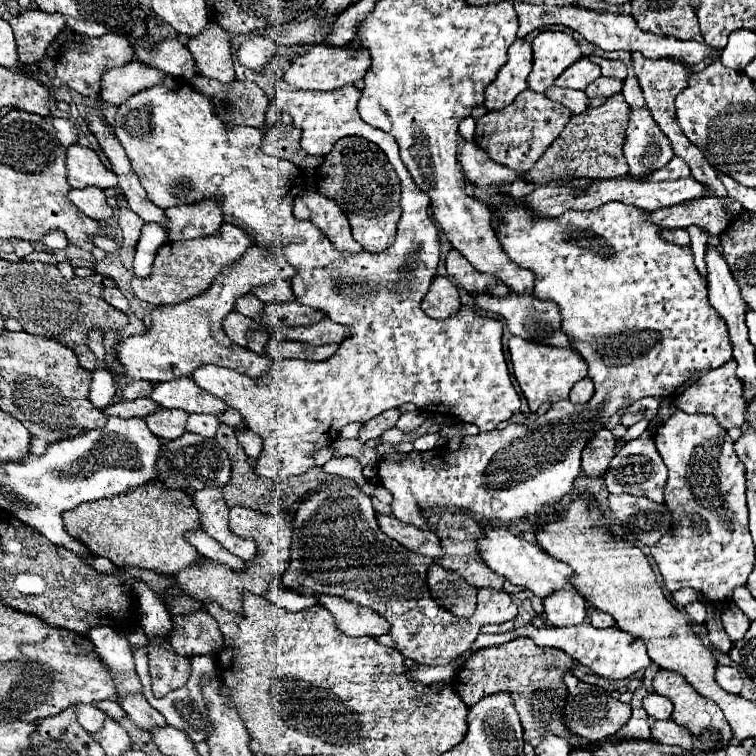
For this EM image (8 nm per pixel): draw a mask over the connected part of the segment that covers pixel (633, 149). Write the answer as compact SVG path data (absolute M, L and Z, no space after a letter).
M646 108L630 112L624 156L630 166L628 174L632 178L648 176L660 170L674 156L668 138L662 134Z

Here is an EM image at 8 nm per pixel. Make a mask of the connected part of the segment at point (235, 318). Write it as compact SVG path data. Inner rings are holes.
M232 310L224 320L222 320L222 328L224 328L224 332L228 334L228 338L232 340L232 342L236 342L238 346L246 346L246 332L248 330L256 330L256 328L260 328L262 324L260 322L254 322L252 318L248 318L248 316L240 316L240 312L236 312L236 310Z

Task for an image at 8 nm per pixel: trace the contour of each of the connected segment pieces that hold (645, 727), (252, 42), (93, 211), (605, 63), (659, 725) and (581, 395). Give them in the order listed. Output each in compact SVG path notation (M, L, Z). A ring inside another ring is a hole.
M634 708L628 724L614 738L650 738L648 712L644 708Z
M258 36L258 38L250 38L246 42L242 42L236 50L238 62L250 70L260 70L262 64L266 64L276 52L286 54L288 50L292 50L290 46L278 46L274 44L270 38Z
M84 188L84 190L70 190L68 192L68 200L72 204L76 204L76 208L80 208L86 216L94 218L96 222L104 222L112 216L112 208L106 204L106 196L100 188Z
M590 56L590 60L600 66L602 76L626 80L626 66L620 60L606 60L606 58L598 58L598 56Z
M674 720L656 722L652 726L652 738L660 744L676 744L676 746L682 746L682 748L688 748L688 750L696 750L692 734L684 726L676 724Z
M582 378L582 380L576 382L574 388L570 390L570 400L572 400L572 402L578 402L578 404L586 402L586 400L592 398L592 396L594 396L594 384L592 384L590 378Z

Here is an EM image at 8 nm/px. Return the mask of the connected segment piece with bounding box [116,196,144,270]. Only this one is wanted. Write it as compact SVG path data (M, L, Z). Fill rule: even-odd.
M122 196L118 198L118 208L120 208L120 218L118 218L118 226L122 230L122 248L120 248L120 258L122 264L132 270L132 260L134 260L134 248L138 244L140 238L140 228L144 226L144 220L140 220L130 208L128 204L124 204Z

